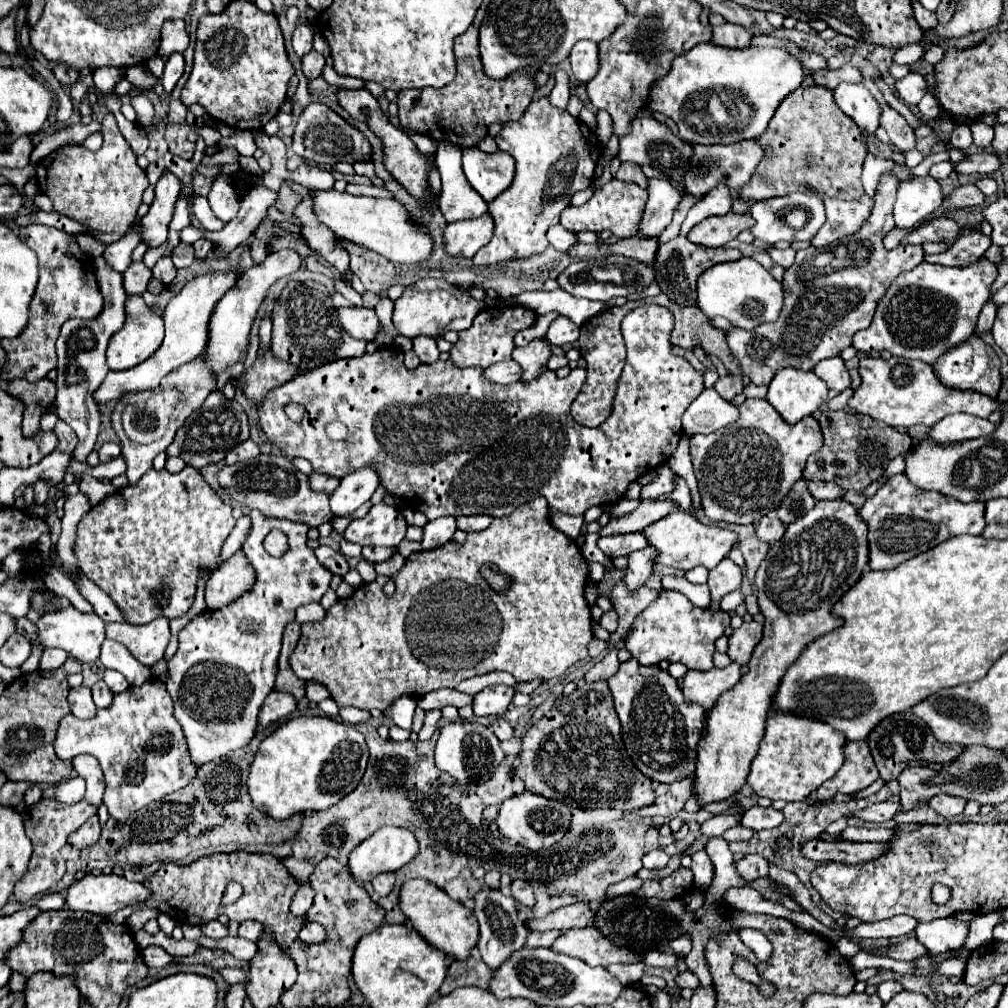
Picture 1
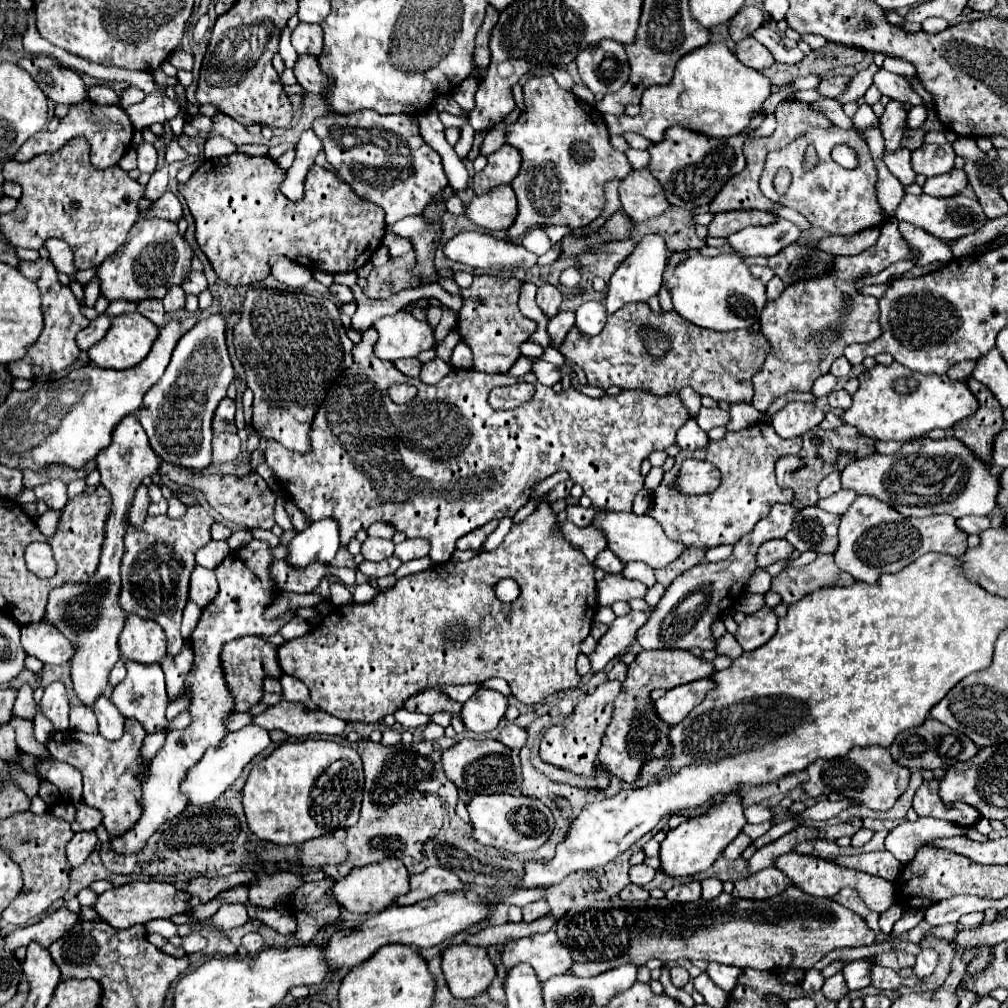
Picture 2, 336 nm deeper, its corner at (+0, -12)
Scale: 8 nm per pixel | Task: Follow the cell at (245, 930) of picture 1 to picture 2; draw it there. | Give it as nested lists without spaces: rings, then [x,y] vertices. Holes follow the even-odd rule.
[[[248,933],[248,935],[242,937],[242,949],[254,955],[260,949],[264,949],[264,941],[262,941],[262,937],[258,933]]]

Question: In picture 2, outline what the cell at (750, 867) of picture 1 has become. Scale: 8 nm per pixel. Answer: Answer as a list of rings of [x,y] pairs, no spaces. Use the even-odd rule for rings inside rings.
[[[788,887],[782,895],[764,901],[736,899],[728,893],[718,895],[712,901],[698,899],[696,903],[670,903],[668,899],[648,899],[648,901],[622,901],[620,897],[598,901],[586,911],[568,911],[556,923],[556,933],[560,943],[572,951],[572,975],[600,975],[608,969],[634,963],[646,965],[648,959],[660,959],[664,963],[674,963],[680,957],[688,959],[706,959],[736,967],[752,969],[776,969],[776,967],[794,967],[810,969],[826,953],[844,947],[860,947],[874,943],[874,931],[866,921],[846,909],[840,903],[824,897],[812,897],[798,887]]]

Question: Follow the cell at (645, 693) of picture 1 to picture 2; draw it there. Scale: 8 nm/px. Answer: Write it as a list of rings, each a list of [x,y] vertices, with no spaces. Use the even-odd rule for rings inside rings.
[[[640,651],[636,659],[628,665],[628,677],[622,683],[620,695],[614,699],[614,715],[608,731],[602,739],[602,747],[598,753],[598,763],[606,767],[616,777],[634,783],[640,767],[648,759],[664,759],[670,743],[668,731],[670,725],[662,723],[660,717],[652,709],[650,691],[652,689],[672,689],[676,685],[684,685],[696,679],[704,679],[714,671],[714,665],[704,657],[696,657],[690,651]]]

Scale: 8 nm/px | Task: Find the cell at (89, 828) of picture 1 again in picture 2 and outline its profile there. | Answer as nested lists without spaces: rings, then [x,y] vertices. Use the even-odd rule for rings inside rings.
[[[86,831],[86,833],[74,833],[74,837],[70,839],[66,851],[68,851],[68,861],[72,867],[78,867],[86,861],[86,857],[94,851],[96,845],[96,833],[94,831]]]

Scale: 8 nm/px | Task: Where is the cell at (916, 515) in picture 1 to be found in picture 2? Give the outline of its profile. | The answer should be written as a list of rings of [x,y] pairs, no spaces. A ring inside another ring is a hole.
[[[864,495],[858,497],[842,517],[840,545],[834,557],[836,565],[856,581],[876,583],[882,573],[896,573],[930,551],[960,557],[968,547],[966,539],[968,535],[956,527],[956,519],[950,515],[930,515],[922,519],[904,517],[882,501]]]

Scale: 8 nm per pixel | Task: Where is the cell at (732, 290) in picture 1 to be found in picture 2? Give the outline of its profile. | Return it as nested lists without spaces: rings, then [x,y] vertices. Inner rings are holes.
[[[724,253],[718,257],[692,255],[666,279],[666,289],[672,297],[674,311],[682,319],[712,331],[748,329],[758,319],[766,305],[766,287],[750,273],[744,259],[736,253]]]

